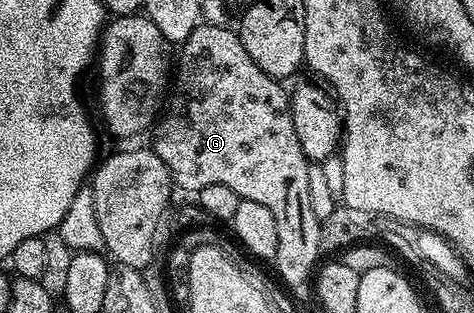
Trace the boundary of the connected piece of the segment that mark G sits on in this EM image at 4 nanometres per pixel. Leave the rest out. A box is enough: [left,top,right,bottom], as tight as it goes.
[150,22,322,292]

